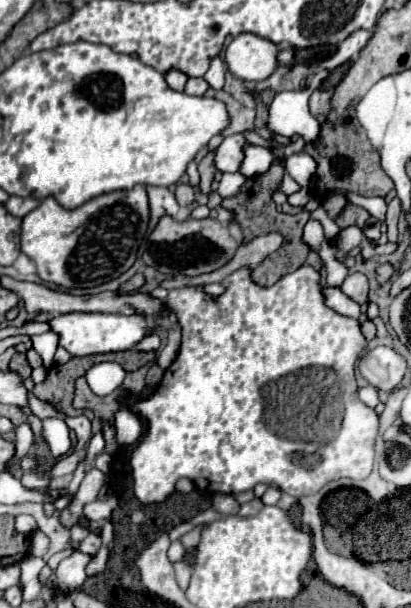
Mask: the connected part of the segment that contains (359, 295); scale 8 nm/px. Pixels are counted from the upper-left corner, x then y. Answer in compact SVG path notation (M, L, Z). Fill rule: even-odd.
M359 272L357 274L349 274L341 284L341 292L345 296L349 296L357 304L365 304L367 302L367 290L369 290L367 278L363 274L359 274Z

